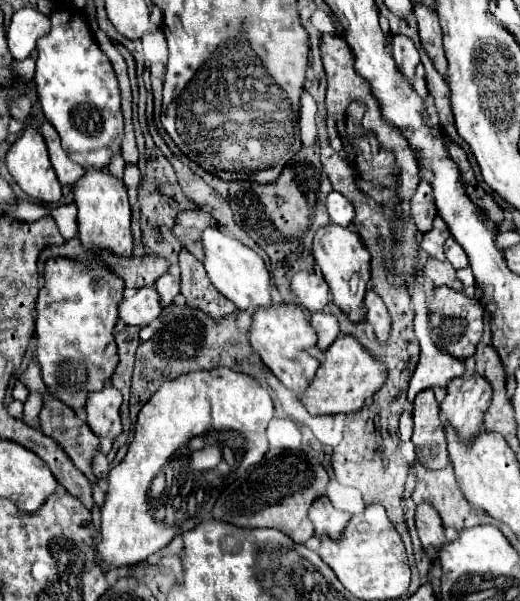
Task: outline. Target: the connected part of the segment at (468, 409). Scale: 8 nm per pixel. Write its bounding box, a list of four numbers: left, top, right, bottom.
[440,375,492,443]

